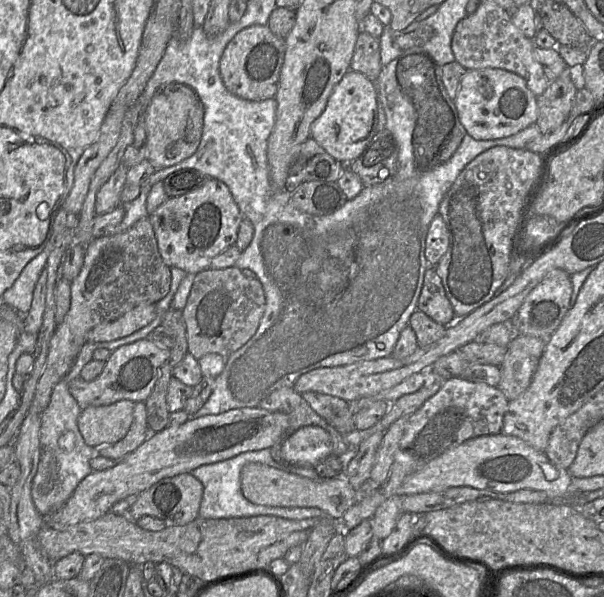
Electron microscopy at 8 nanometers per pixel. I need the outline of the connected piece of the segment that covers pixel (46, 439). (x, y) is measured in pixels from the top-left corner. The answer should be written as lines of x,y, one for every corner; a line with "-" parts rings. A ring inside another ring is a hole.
171,267
170,273
170,290
163,299
156,303
157,315
149,325
129,336
114,341
98,343
86,342
80,350
71,370
54,387
50,402
41,414
41,457
31,489
33,503
42,516
51,514
66,503
78,484
93,471
90,466
90,460
95,456
98,456
97,450
94,447
87,445
79,432
77,420
82,409
75,398
70,394
68,383
80,376
84,365
93,359
93,353
96,349
108,349
113,352
123,345
131,344
141,339
146,339
151,331
162,324
162,317
171,308
173,297
181,281
187,274
187,272
178,267

